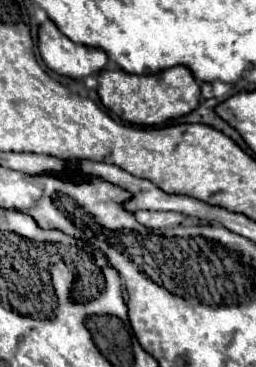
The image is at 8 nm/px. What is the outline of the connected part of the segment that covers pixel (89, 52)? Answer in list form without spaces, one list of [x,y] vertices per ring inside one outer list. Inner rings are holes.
[[[51,20],[41,24],[39,54],[49,70],[73,80],[95,76],[107,66],[103,50],[71,42]]]

